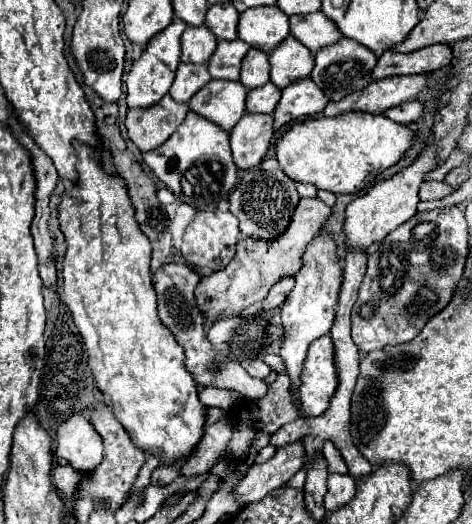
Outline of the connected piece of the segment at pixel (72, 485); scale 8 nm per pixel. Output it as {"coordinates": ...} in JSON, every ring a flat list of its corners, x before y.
{"coordinates":[[55,466,55,470,53,470,53,484,57,486,59,492,63,492,69,498,77,496,79,482,81,482,81,472,77,472,73,466]]}

